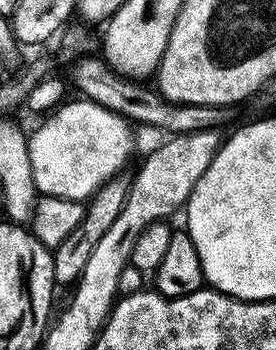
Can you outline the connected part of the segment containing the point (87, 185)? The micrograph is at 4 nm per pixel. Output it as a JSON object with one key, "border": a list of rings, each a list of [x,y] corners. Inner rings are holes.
{"border":[[[88,100],[78,101],[66,101],[60,109],[44,119],[46,122],[39,130],[32,131],[29,139],[31,172],[35,176],[38,195],[88,203],[107,183],[114,181],[120,175],[117,173],[128,164],[133,154],[134,127],[127,118],[115,111]]]}

